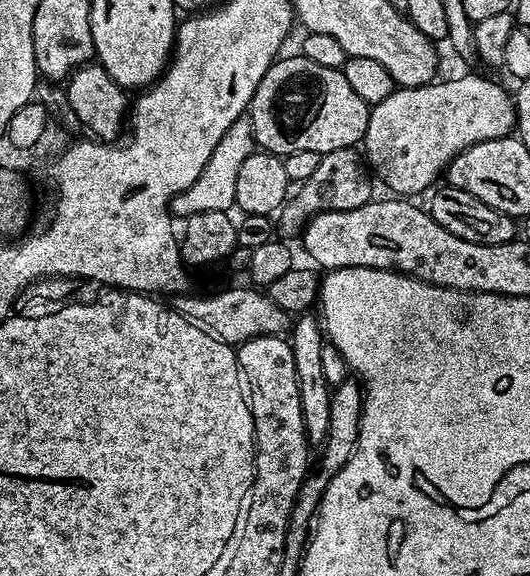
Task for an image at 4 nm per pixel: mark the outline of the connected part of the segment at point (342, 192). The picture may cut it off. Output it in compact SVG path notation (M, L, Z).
M351 147L349 149L335 149L333 152L320 157L319 164L313 175L298 187L299 192L296 195L294 193L278 211L277 219L279 218L279 222L277 226L280 232L278 235L282 239L292 240L293 237L296 239L307 223L318 214L324 214L326 211L352 211L354 208L363 207L364 204L372 201L374 194L371 182L373 183L373 180L362 155L357 153L359 152L354 147Z

